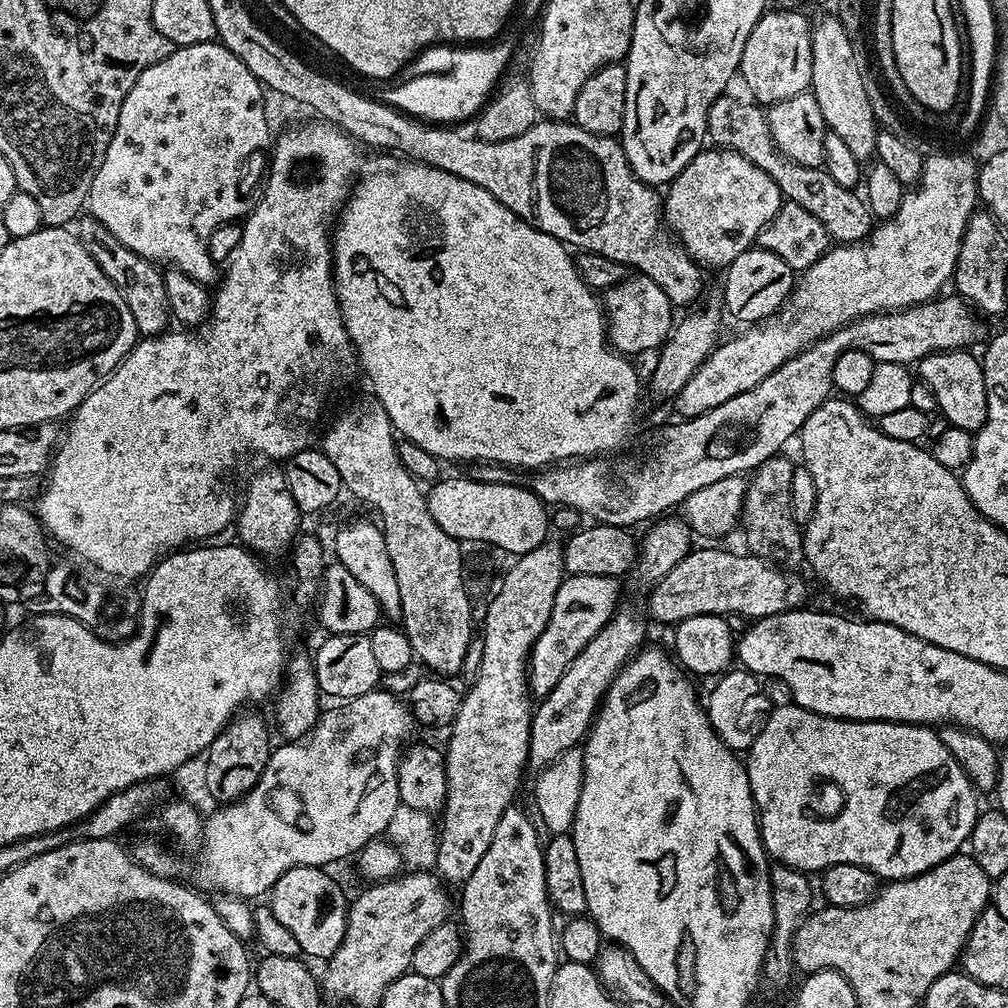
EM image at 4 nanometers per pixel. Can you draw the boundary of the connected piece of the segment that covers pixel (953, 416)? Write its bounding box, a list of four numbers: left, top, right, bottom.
[919,351,986,434]

